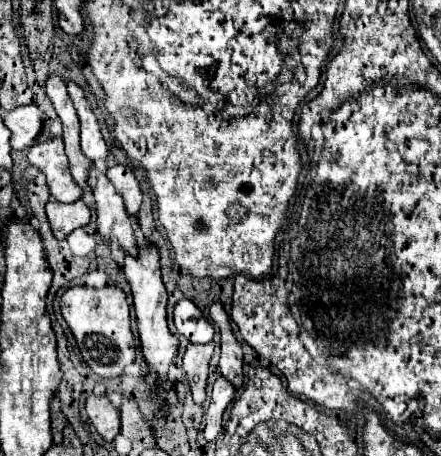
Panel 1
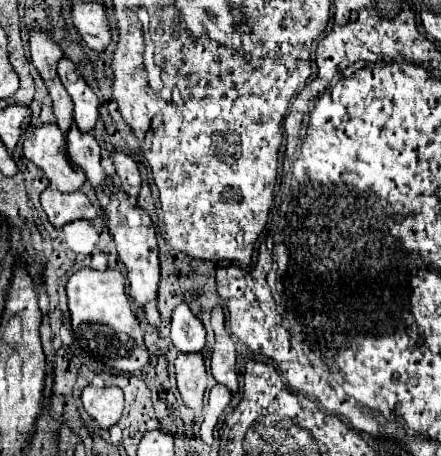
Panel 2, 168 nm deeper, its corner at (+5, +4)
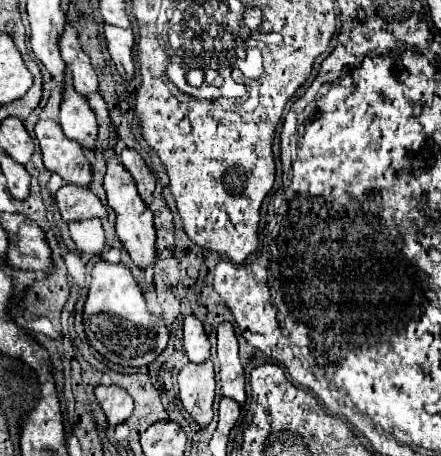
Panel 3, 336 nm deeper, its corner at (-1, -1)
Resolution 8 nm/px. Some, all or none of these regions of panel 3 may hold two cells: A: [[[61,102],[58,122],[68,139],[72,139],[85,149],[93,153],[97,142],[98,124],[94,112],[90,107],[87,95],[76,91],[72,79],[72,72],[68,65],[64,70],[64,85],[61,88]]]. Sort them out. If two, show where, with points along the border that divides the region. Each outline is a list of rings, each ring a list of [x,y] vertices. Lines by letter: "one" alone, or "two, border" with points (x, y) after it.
A: one

